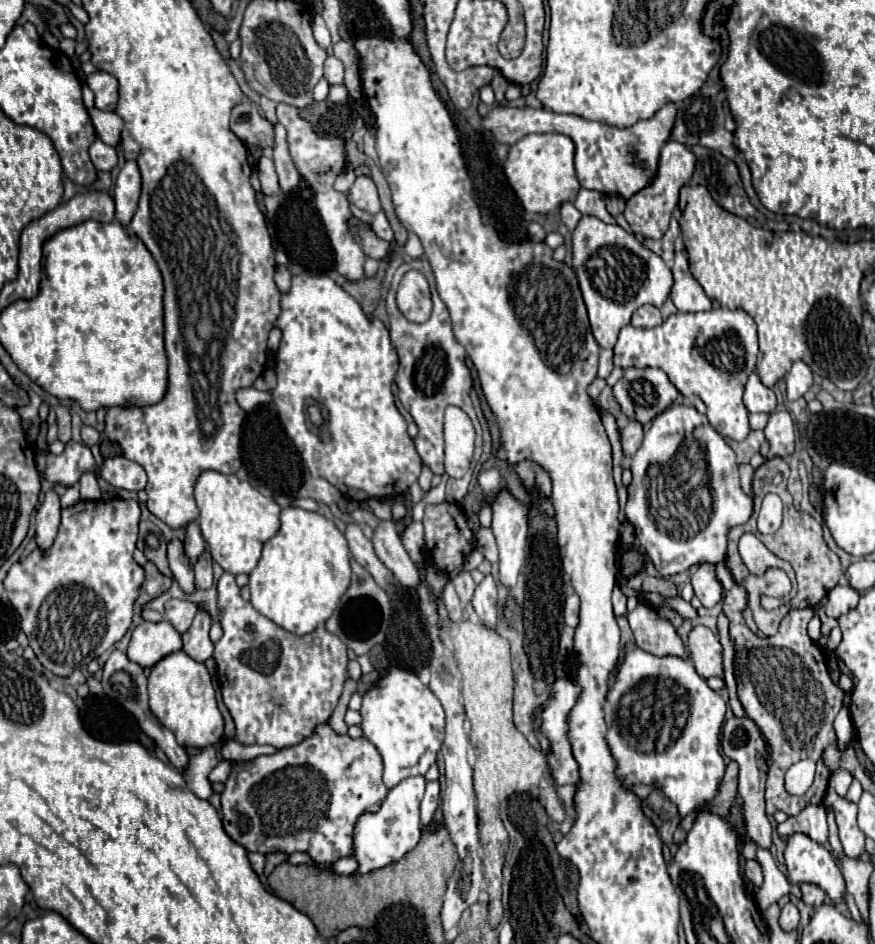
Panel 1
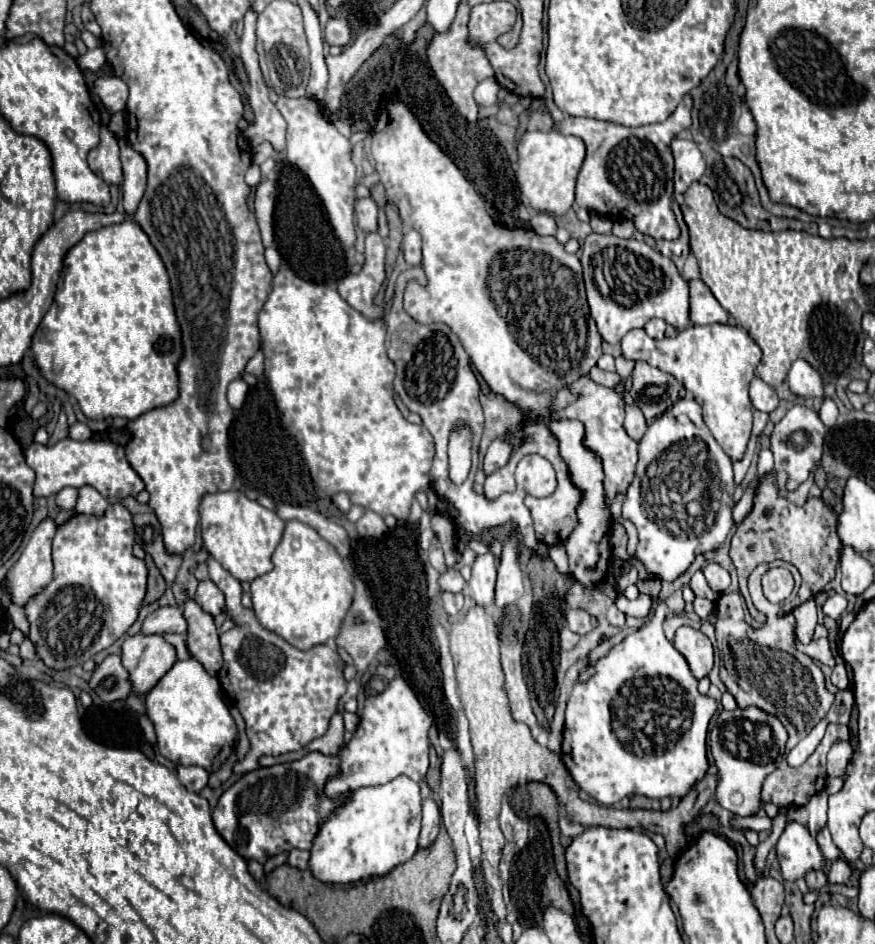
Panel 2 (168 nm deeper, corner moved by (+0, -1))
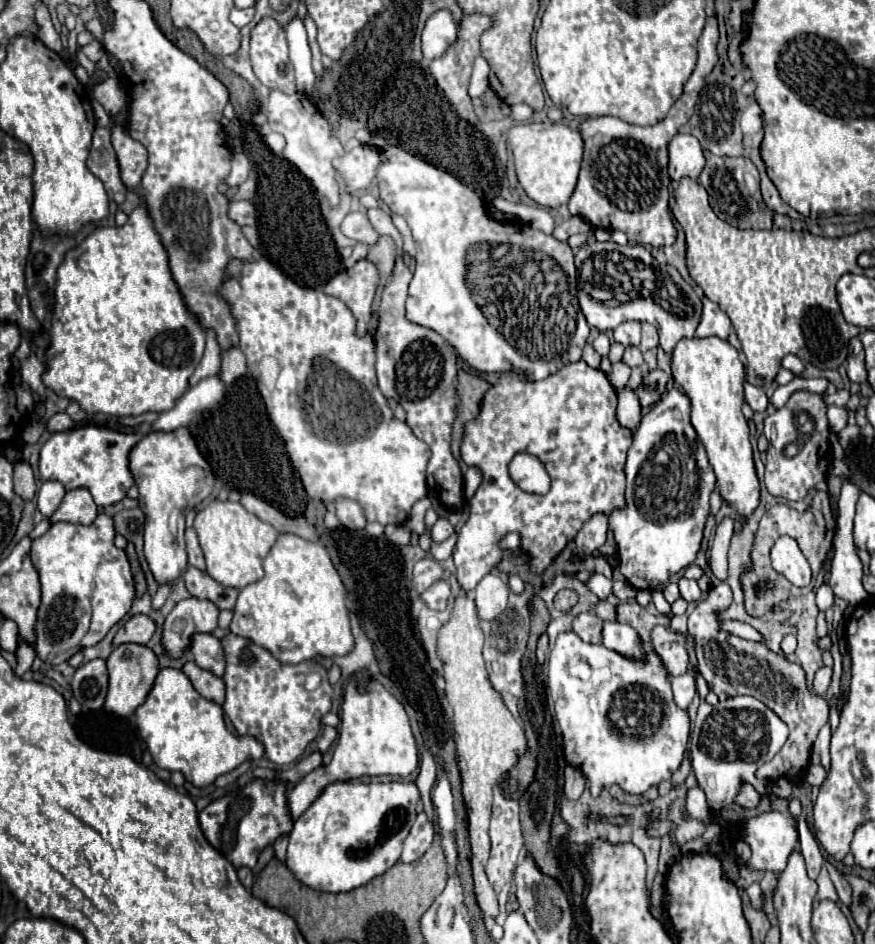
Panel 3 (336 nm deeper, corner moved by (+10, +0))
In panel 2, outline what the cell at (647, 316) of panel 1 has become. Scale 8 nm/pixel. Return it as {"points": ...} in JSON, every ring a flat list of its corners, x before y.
{"points":[[655,318,655,320,649,320,649,322,645,324,645,330,647,330,647,334,649,334,651,338,657,338,657,340,661,340,661,338,663,338,663,334,665,334,665,328,667,328,667,324,665,324,663,320,659,320,659,318]]}

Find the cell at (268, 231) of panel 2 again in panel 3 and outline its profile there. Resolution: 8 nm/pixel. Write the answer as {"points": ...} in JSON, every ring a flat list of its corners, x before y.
{"points":[[231,201,229,217,239,225,255,225,257,223,257,209,251,201]]}

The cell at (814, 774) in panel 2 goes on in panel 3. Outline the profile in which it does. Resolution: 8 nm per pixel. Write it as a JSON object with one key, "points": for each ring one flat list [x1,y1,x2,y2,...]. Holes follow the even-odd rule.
{"points":[[719,583,711,587,707,597,695,607,695,611,689,615,689,633,695,637,695,653,699,659,699,671,703,679,709,683,711,691,725,701,727,697,737,695,751,695,755,699,761,699,777,717,787,723,789,727,789,739,783,745,783,749,773,757,773,761,765,763,757,769,757,779,779,779,785,777,789,781,801,781,805,775,805,769,809,767,809,755,813,741,819,733,819,729,829,719,829,703,809,693,805,671,801,665,791,663,785,655,773,653,763,643,745,641,737,635,731,635,721,629,719,613,725,611,731,605,731,589,727,583],[771,663,785,663,785,671,777,671,771,667]]}

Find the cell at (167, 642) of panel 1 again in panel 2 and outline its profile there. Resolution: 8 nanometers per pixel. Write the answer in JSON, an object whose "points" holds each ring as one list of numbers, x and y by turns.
{"points":[[135,634,123,642,123,666,129,672,133,694,147,694,175,664,175,648,163,636]]}

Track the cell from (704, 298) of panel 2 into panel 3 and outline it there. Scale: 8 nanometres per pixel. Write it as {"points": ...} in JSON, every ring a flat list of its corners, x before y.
{"points":[[703,297,703,313,701,313,701,323,697,325,697,337,717,335,721,339,727,339,729,333,731,333,731,321,727,313,723,313,717,303]]}

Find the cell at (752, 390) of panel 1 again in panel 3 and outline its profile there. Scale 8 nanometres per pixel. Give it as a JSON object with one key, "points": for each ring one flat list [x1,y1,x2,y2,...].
{"points":[[745,383,745,401,753,411,765,411,769,405,769,399,761,387,755,387,751,383]]}

